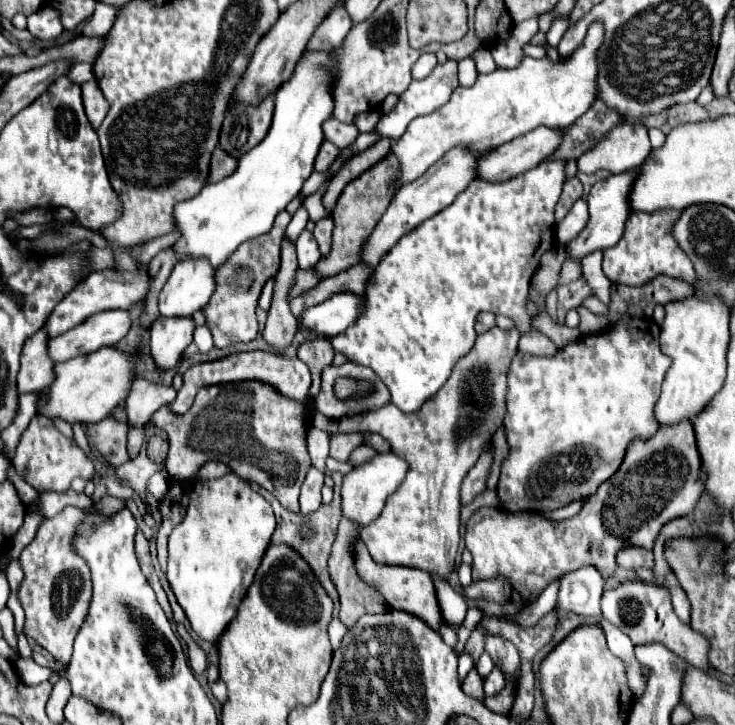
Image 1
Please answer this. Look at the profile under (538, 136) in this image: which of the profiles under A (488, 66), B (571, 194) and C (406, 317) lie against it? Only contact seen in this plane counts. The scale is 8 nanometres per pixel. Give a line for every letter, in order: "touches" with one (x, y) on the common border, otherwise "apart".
A: apart
B: apart
C: touches (514, 176)

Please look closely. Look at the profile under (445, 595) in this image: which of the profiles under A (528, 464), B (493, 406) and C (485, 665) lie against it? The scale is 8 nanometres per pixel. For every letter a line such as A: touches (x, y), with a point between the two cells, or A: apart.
A: apart
B: touches (439, 576)
C: apart

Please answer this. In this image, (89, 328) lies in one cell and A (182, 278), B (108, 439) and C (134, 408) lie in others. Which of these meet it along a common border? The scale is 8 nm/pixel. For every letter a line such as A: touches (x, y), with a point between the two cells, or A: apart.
A: apart
B: apart
C: apart

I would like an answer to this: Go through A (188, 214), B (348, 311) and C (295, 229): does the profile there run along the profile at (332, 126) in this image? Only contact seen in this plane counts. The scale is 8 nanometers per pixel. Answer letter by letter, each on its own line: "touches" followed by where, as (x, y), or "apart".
A: touches (322, 127)
B: apart
C: apart

